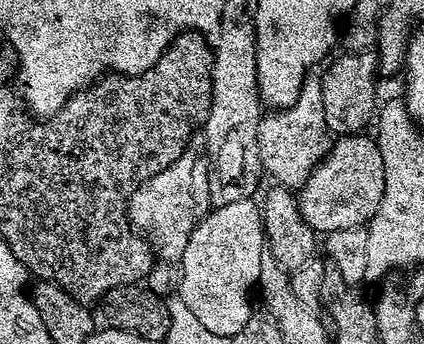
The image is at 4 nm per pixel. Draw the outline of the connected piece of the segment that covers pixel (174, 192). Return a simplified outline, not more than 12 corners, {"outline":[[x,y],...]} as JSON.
{"outline":[[188,149],[142,180],[127,217],[160,260],[182,260],[212,210],[211,169]]}

